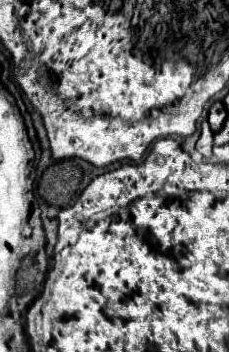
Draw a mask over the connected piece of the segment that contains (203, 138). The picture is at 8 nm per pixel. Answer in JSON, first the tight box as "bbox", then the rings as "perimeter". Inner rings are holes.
{"bbox":[195,121,213,159],"perimeter":[[[207,121],[201,123],[201,135],[199,135],[197,143],[195,143],[195,149],[197,149],[205,159],[211,159],[211,157],[213,157],[213,153],[211,153],[211,149],[213,149],[213,133],[211,133]]]}

